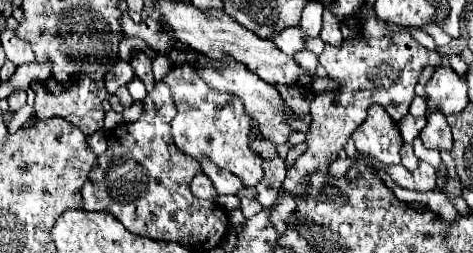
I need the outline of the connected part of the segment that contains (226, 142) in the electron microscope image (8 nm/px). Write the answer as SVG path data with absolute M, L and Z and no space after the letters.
M184 65L184 69L184 75L174 75L168 81L178 109L178 115L172 121L174 143L180 151L186 151L186 155L192 155L198 161L206 157L220 169L228 169L238 175L246 187L256 187L264 177L264 169L260 155L250 147L250 139L254 139L254 135L250 135L250 117L244 113L241 99L212 91L198 77L194 65Z

